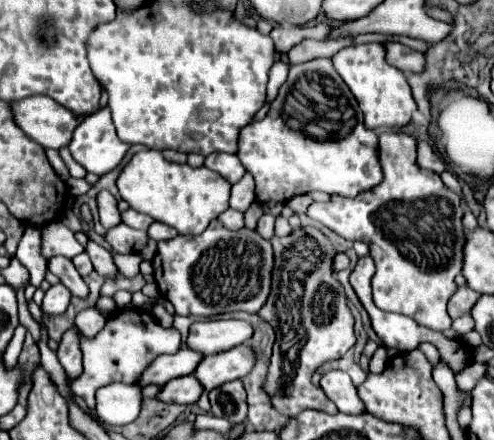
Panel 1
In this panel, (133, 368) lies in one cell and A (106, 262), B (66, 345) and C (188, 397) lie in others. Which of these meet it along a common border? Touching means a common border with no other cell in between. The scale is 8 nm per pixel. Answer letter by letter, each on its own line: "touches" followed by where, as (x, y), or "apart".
A: apart
B: touches (82, 359)
C: apart

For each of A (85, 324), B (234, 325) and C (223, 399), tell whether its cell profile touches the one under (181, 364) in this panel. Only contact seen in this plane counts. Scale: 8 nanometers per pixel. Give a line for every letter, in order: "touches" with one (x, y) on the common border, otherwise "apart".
A: apart
B: touches (194, 350)
C: apart

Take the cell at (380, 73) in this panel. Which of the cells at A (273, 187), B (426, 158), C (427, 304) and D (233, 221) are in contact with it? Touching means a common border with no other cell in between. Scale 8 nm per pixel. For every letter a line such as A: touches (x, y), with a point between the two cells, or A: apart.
A: touches (353, 96)
B: apart
C: touches (387, 128)
D: apart

